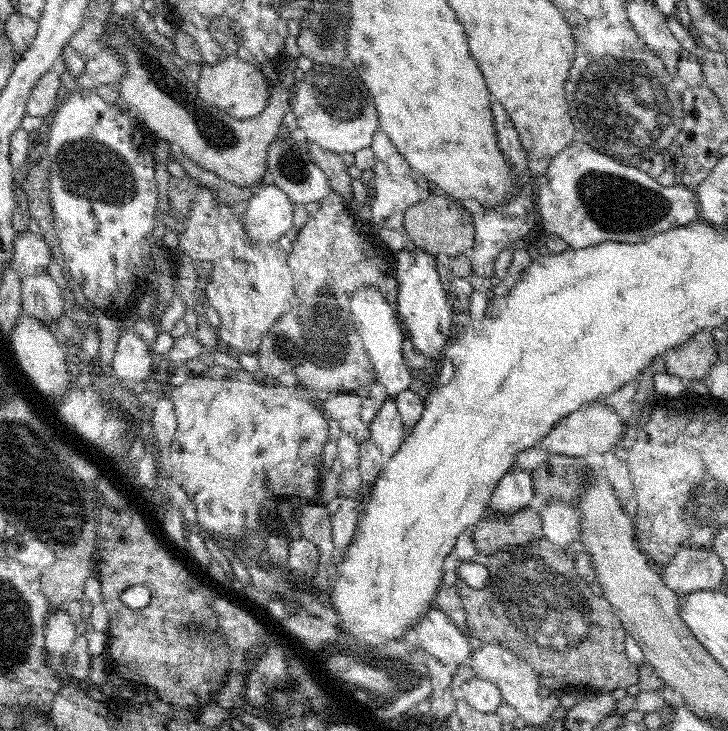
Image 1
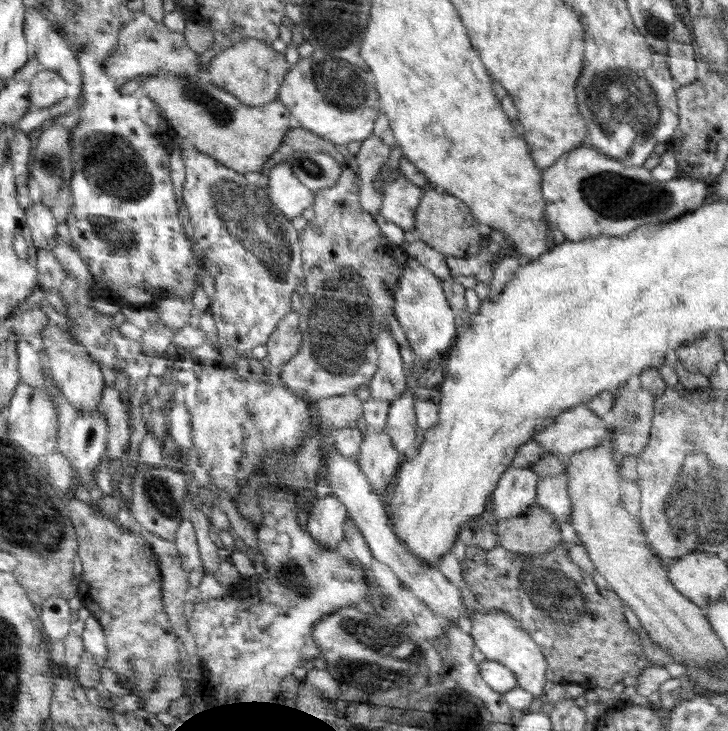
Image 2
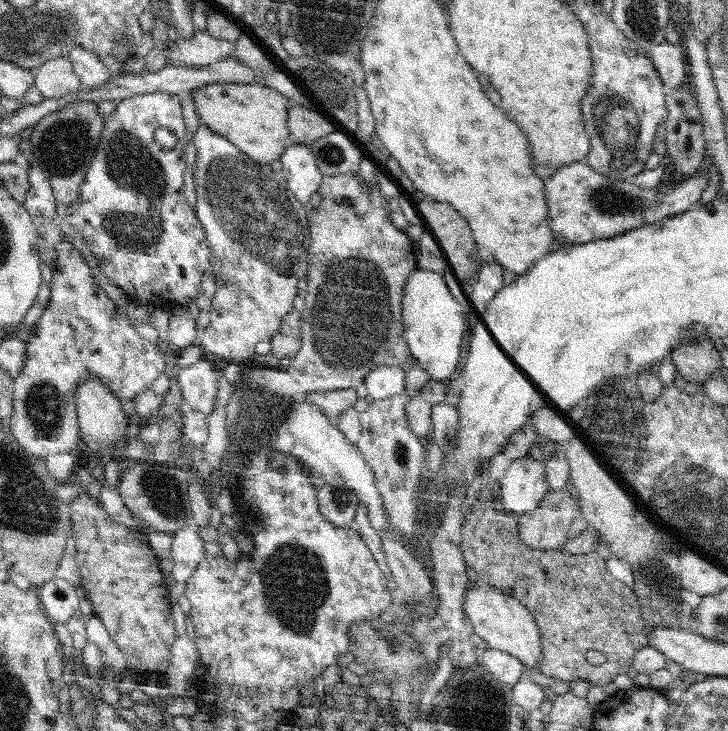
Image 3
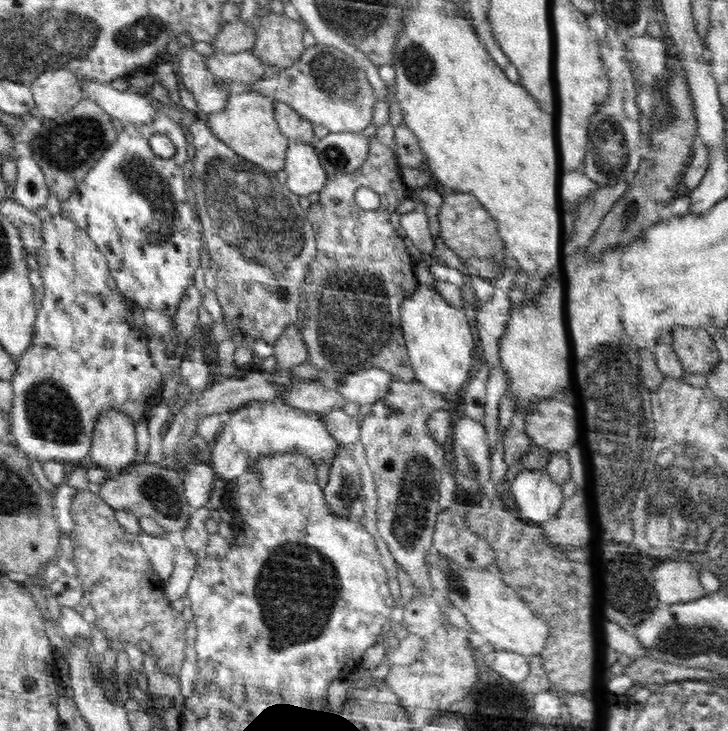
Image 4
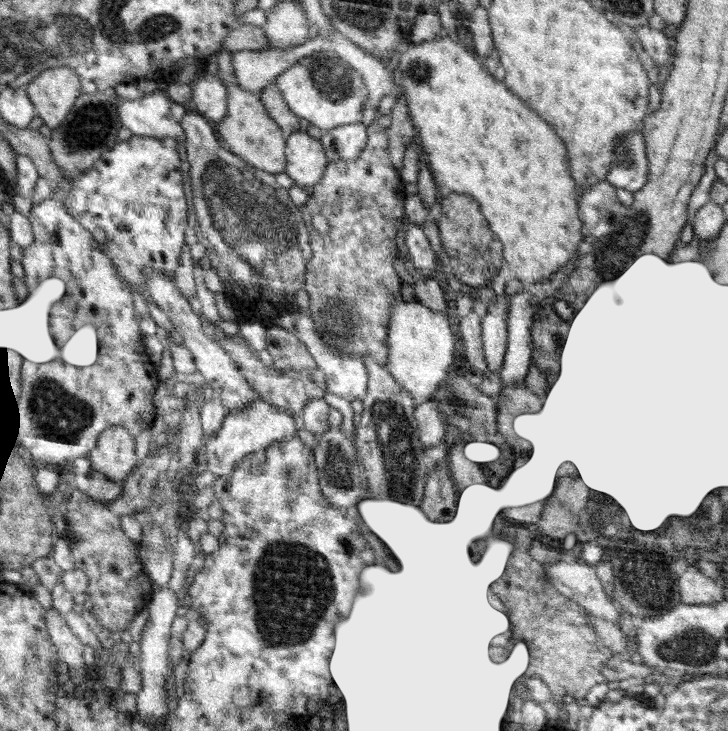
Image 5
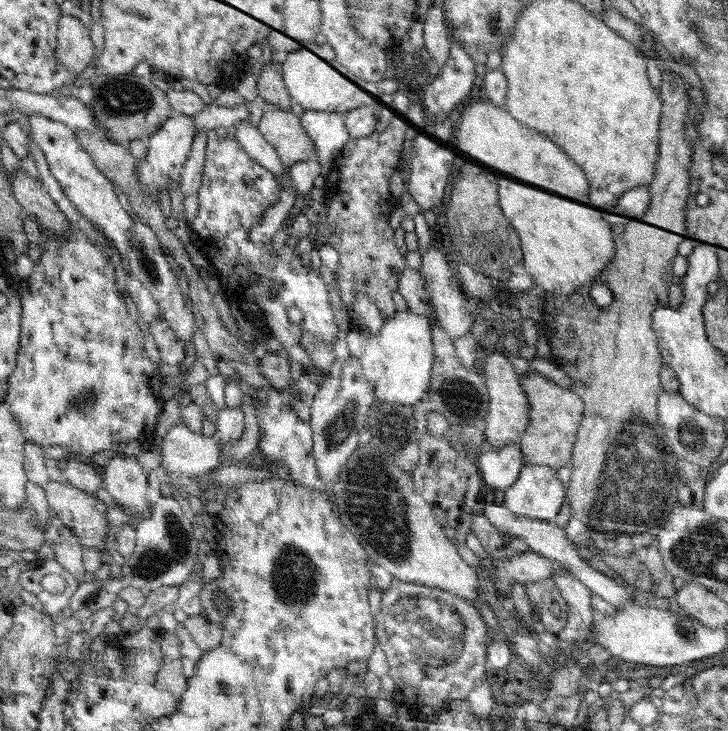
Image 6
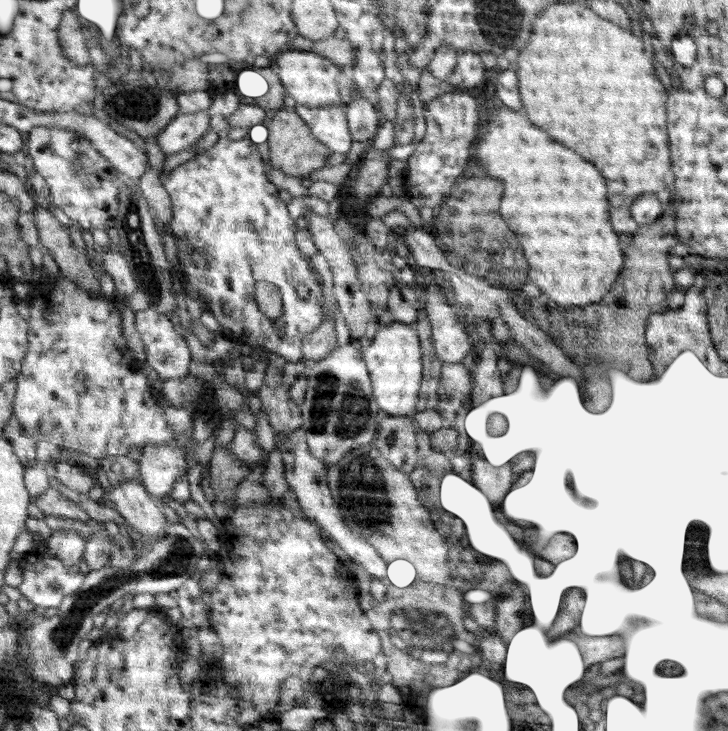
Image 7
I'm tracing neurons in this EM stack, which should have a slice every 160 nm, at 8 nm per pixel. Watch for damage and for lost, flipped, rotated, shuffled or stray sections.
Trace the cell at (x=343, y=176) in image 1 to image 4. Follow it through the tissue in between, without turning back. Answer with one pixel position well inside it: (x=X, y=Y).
(x=300, y=130)

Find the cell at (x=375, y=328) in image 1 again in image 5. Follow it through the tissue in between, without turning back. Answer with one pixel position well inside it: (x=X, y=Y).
(x=347, y=377)

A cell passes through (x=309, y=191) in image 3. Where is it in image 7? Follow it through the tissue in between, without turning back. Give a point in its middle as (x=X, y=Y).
(x=329, y=125)

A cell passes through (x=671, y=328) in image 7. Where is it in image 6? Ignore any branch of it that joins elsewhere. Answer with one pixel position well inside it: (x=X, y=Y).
(x=706, y=381)

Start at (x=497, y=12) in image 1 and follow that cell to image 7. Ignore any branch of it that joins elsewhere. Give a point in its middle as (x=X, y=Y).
(x=586, y=81)

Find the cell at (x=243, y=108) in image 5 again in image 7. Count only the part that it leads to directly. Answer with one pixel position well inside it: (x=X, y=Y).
(x=294, y=150)

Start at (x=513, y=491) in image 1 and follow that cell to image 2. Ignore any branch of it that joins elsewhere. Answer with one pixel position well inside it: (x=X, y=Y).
(x=517, y=491)

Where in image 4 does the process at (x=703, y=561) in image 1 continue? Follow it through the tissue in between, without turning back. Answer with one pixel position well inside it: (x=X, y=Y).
(x=676, y=583)

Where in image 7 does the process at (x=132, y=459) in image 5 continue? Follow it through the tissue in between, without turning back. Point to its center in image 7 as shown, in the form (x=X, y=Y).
(x=132, y=500)

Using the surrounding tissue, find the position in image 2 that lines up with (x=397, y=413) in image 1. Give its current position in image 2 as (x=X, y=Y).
(x=402, y=408)

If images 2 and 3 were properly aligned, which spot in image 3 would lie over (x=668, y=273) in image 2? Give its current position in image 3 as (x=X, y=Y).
(x=663, y=278)

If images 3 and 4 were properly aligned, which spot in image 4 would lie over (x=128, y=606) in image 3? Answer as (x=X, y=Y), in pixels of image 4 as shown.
(x=128, y=609)

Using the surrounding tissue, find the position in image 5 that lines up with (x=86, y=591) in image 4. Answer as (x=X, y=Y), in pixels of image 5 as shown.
(x=84, y=591)

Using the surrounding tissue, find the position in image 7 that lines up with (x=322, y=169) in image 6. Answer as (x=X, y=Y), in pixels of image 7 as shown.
(x=318, y=177)

